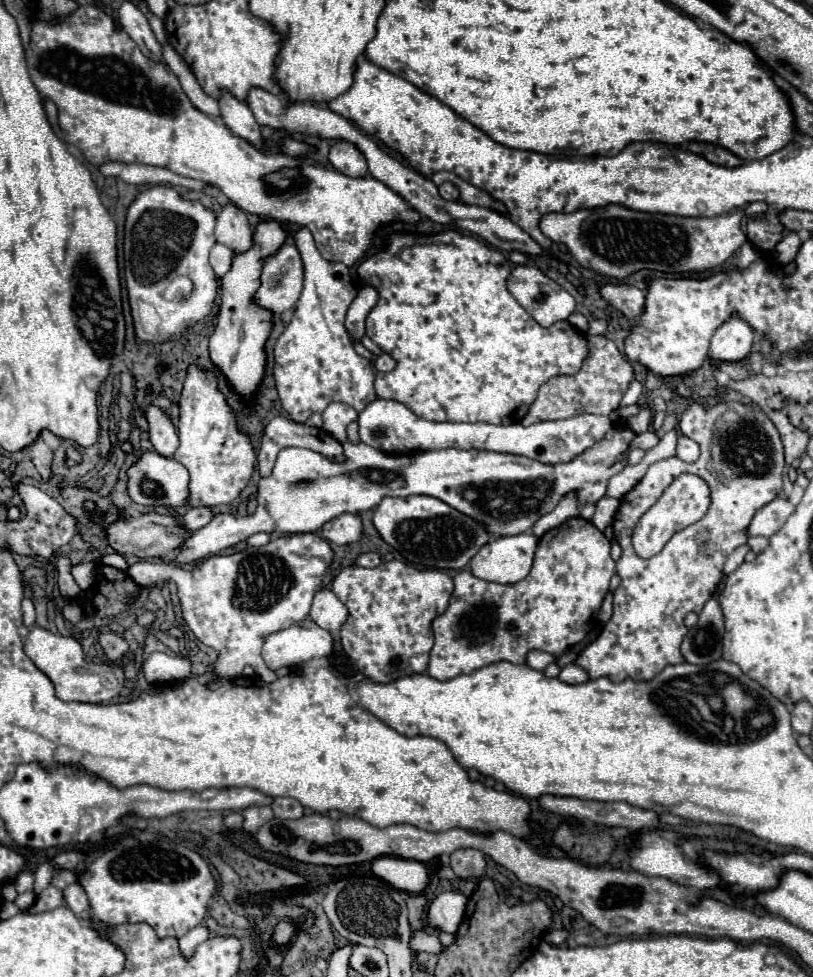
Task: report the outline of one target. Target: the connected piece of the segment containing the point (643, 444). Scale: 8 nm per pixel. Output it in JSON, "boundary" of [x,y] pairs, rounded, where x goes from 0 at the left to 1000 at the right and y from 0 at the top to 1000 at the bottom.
{"boundary":[[[795,441],[795,443],[787,443],[780,451],[777,451],[777,455],[775,455],[775,460],[780,460],[780,458],[787,458],[787,460],[802,460],[804,455],[809,455],[809,445],[807,443],[802,443],[802,441]]]}

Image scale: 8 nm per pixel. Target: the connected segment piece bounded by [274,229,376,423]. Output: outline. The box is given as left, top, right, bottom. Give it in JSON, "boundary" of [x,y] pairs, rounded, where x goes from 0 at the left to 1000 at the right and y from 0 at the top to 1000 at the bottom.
{"boundary":[[[369,234],[362,245],[374,267],[374,296],[359,329],[337,353],[337,388],[344,412],[367,433],[376,433],[384,423],[399,421],[411,410],[445,421],[462,408],[462,380],[453,367],[435,359],[435,351],[423,335],[428,314],[438,306],[440,296],[423,269],[406,269],[391,259],[379,234]]]}

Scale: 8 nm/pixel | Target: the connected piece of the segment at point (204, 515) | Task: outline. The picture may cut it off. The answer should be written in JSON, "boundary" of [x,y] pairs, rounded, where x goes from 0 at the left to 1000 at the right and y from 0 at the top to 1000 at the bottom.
{"boundary":[[[234,519],[229,523],[229,527],[221,531],[221,537],[229,541],[229,544],[244,544],[248,541],[251,537],[256,537],[261,533],[261,523],[253,521],[253,519]]]}

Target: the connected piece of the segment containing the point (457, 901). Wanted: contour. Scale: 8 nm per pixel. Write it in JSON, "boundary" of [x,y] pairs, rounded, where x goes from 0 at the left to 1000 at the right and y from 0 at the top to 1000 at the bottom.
{"boundary":[[[544,912],[526,926],[524,939],[531,951],[558,957],[573,930],[573,916],[566,912]]]}

